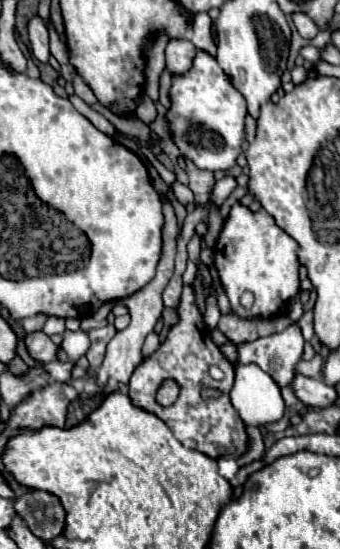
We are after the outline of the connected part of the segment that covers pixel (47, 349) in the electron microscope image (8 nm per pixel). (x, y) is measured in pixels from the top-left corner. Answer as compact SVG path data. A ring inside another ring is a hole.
M35 331L35 333L25 335L25 347L27 347L29 355L39 363L55 361L55 343L43 331Z

